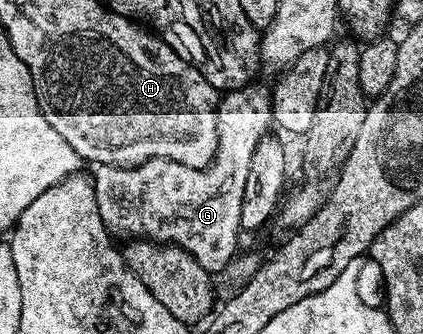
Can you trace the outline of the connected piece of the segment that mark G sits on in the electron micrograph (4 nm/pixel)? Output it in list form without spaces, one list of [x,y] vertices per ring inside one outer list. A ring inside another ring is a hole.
[[[246,88],[244,90],[230,90],[220,99],[219,110],[223,115],[223,137],[217,144],[217,155],[213,157],[213,161],[203,170],[196,170],[190,166],[184,166],[178,162],[172,162],[166,158],[156,158],[155,160],[147,160],[141,162],[137,166],[102,166],[96,167],[97,174],[92,175],[93,187],[95,188],[95,196],[99,204],[99,216],[103,220],[106,230],[118,239],[124,240],[152,240],[154,242],[164,242],[170,246],[180,246],[182,250],[189,253],[194,260],[204,269],[210,272],[221,272],[225,269],[230,261],[238,253],[237,237],[243,234],[241,229],[241,209],[243,208],[243,188],[247,188],[247,172],[251,172],[251,155],[255,153],[255,144],[263,137],[270,133],[269,126],[274,125],[273,120],[273,103],[268,93],[260,94],[254,88]]]

